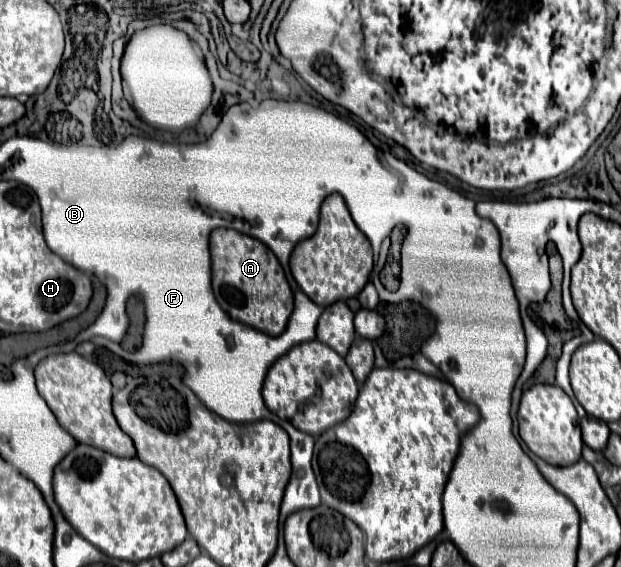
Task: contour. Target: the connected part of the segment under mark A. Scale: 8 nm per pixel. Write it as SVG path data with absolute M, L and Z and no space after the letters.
M215 228L209 240L213 292L219 306L237 322L279 336L293 312L293 294L277 256L259 240L229 228Z

